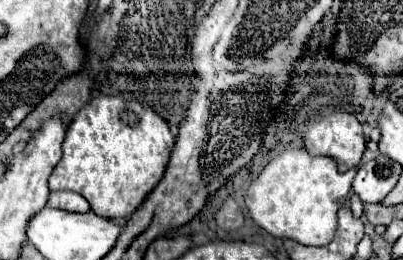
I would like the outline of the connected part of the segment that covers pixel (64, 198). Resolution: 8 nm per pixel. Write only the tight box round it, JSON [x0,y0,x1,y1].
[47,191,89,213]

